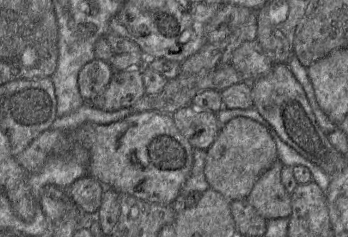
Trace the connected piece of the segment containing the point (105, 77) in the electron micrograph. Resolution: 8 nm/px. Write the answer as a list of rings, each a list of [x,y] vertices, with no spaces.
[[[93,59],[83,66],[78,74],[78,88],[80,95],[85,101],[101,94],[109,84],[113,68],[108,62],[100,59]]]

